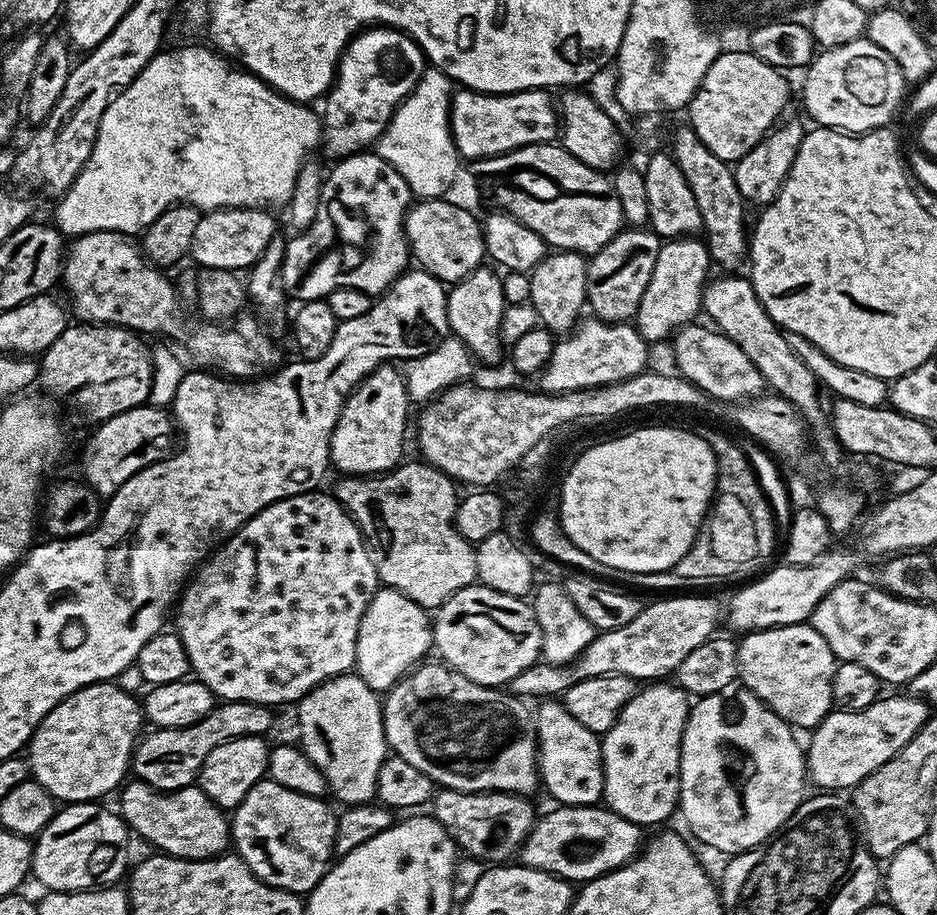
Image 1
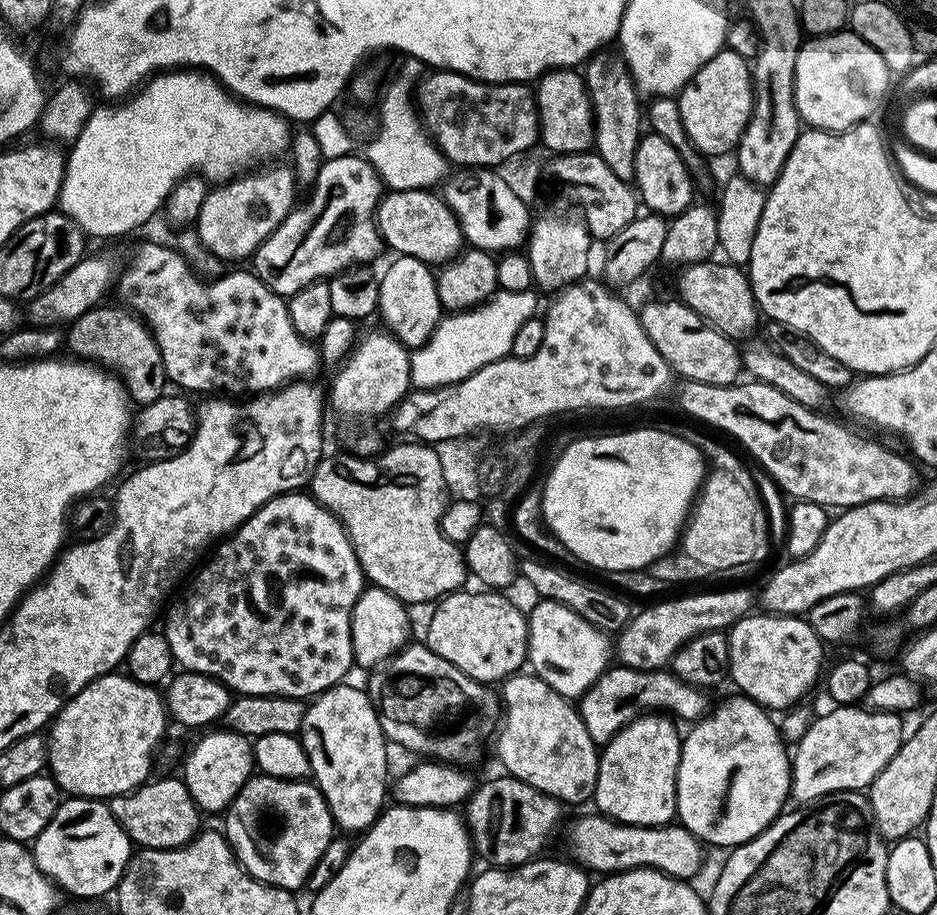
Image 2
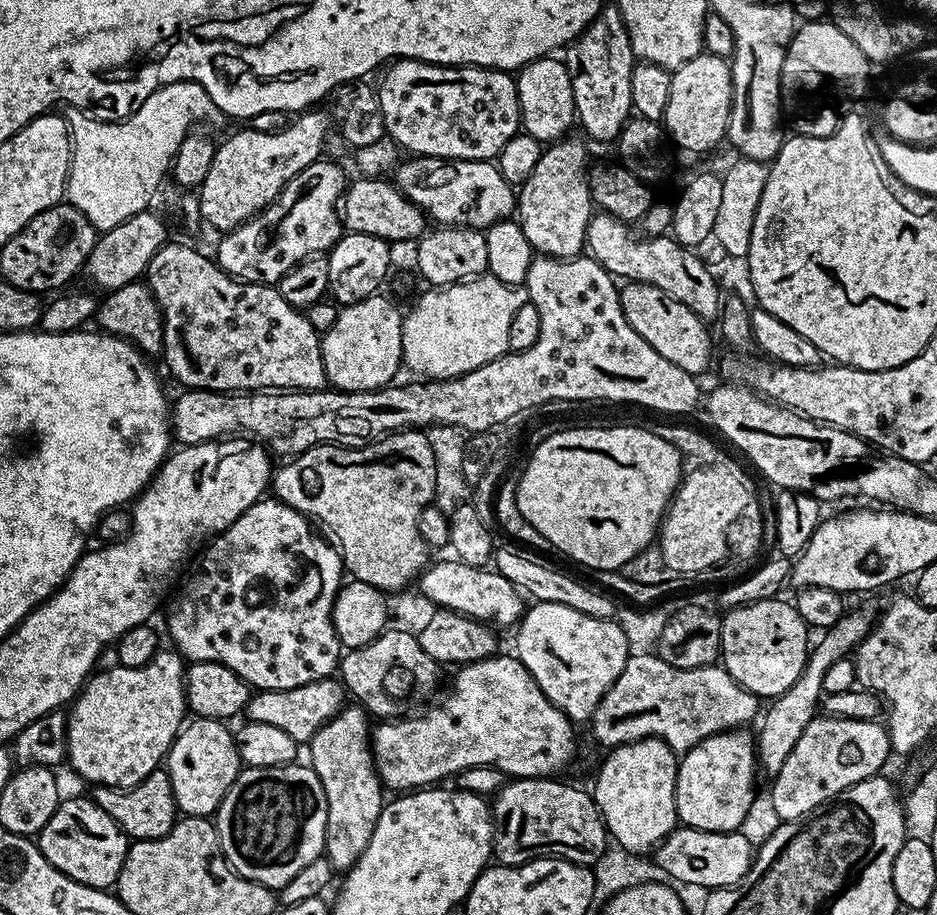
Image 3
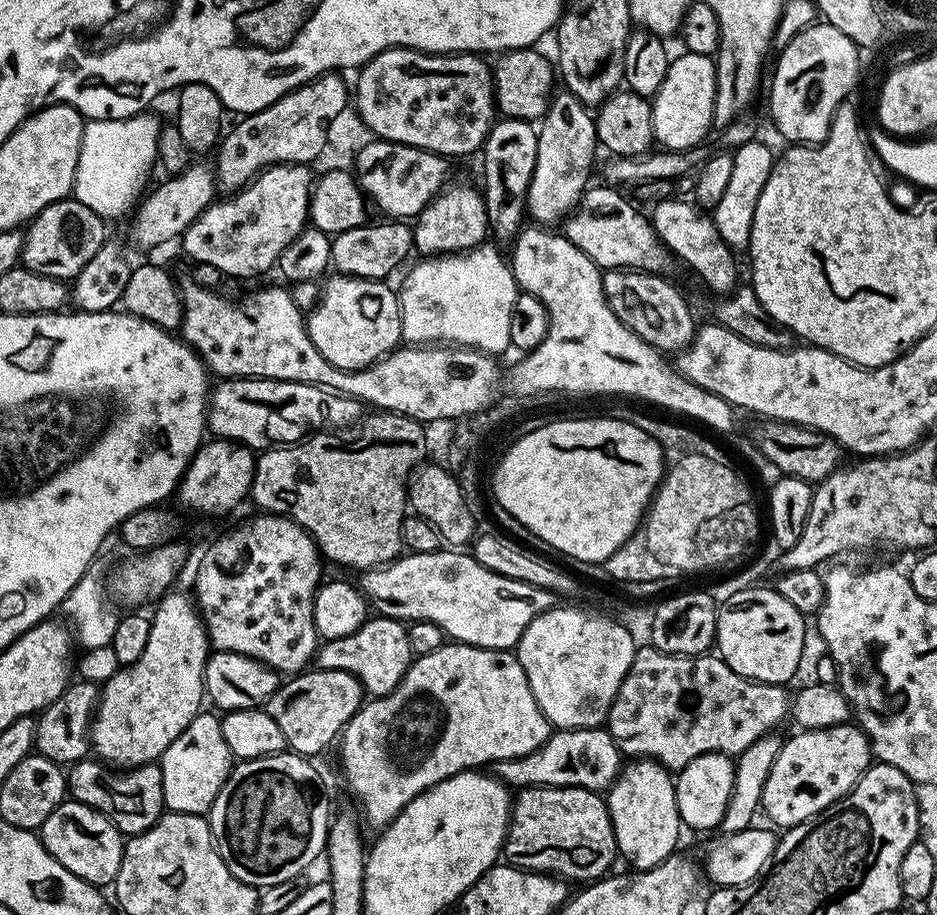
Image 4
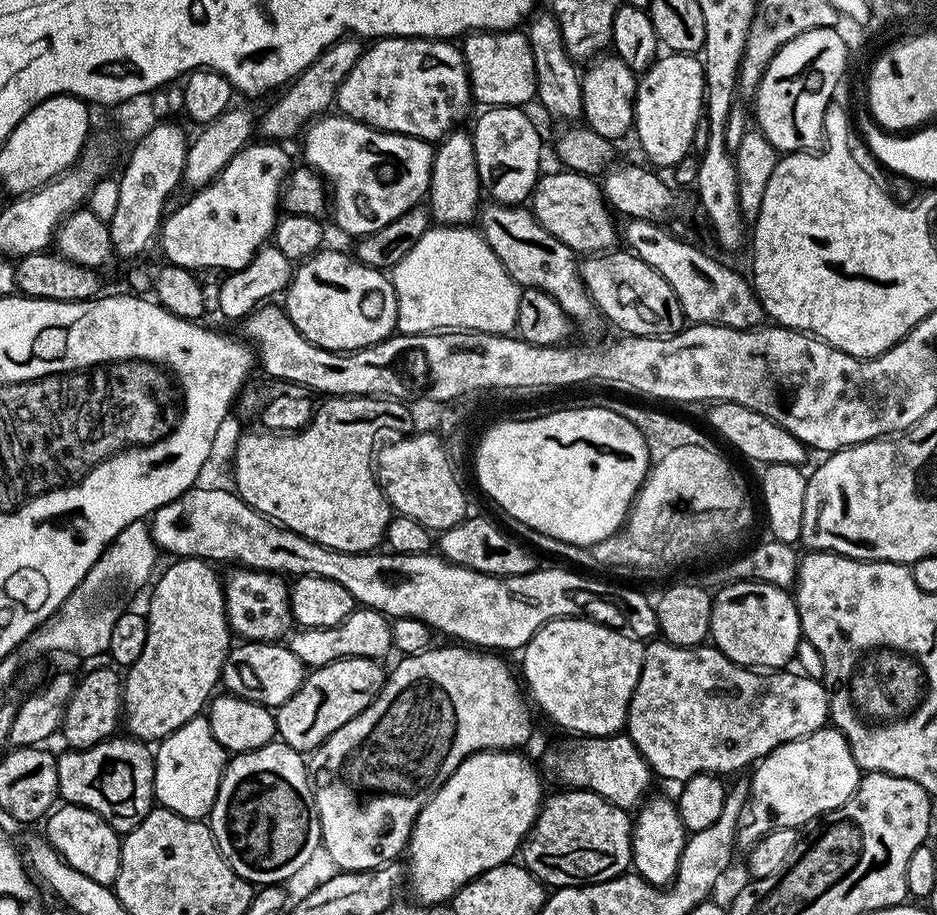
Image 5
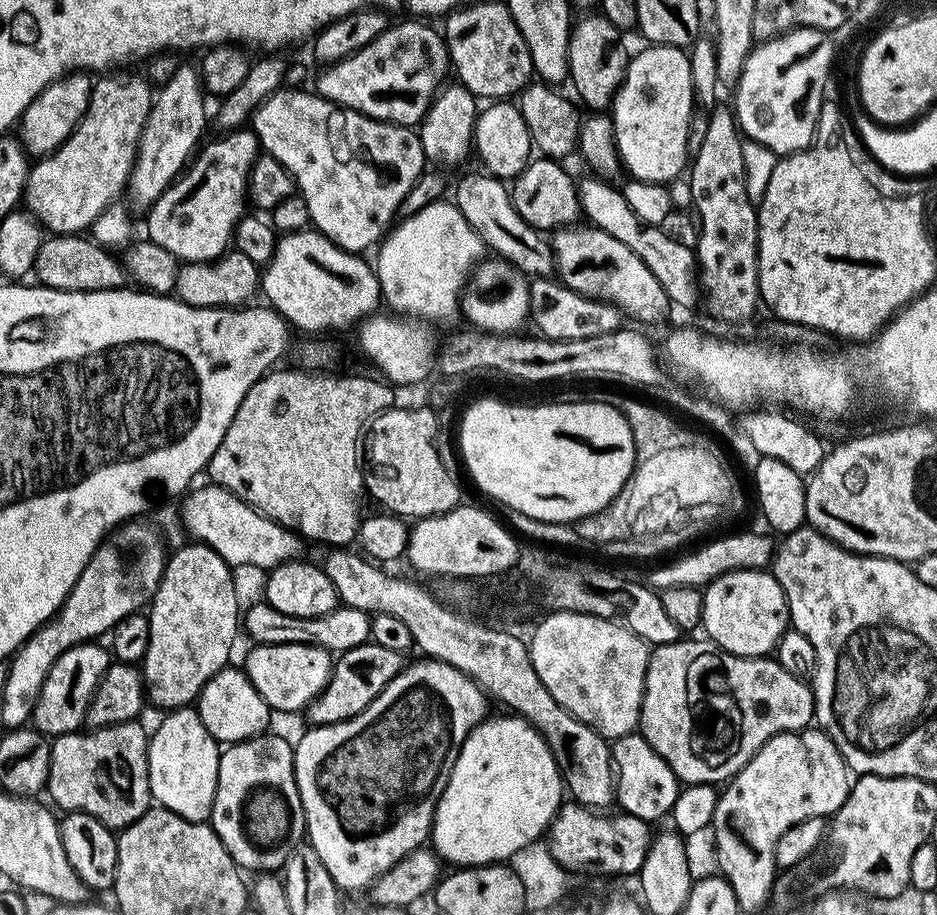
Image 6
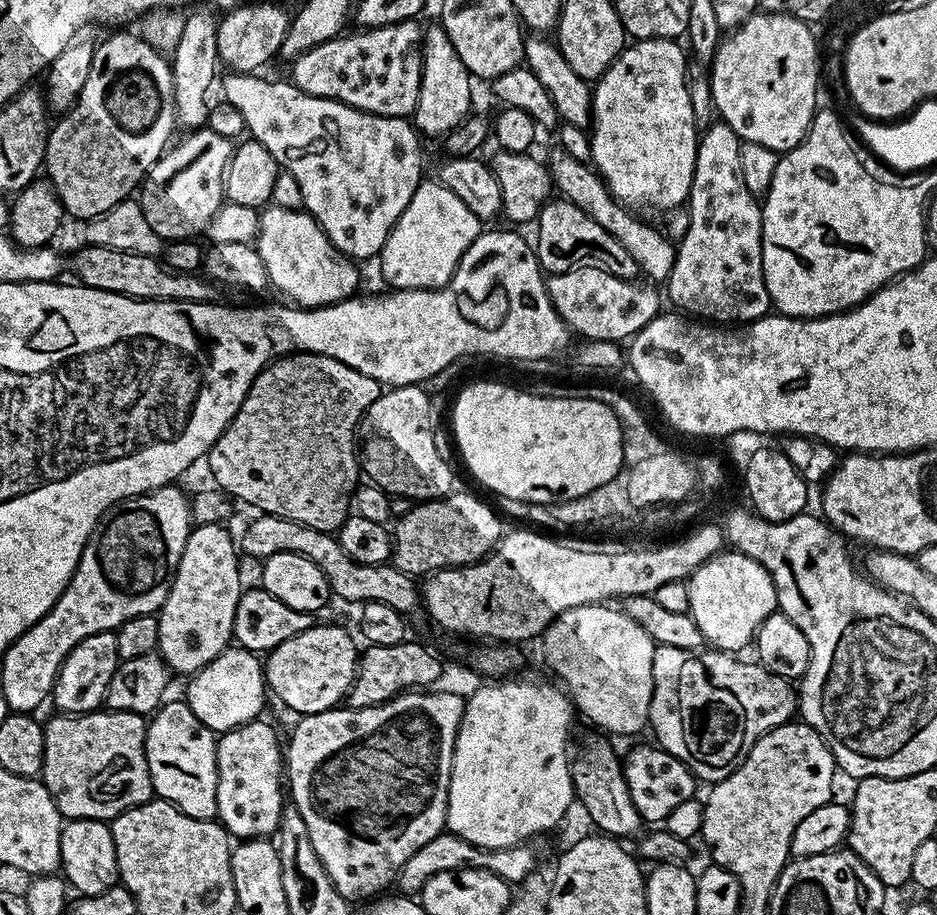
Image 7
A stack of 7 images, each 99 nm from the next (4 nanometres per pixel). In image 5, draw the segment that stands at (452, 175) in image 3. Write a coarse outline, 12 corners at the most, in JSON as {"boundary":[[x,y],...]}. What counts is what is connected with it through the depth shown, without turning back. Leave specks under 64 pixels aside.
{"boundary":[[343,114],[303,129],[351,238],[417,207],[427,140]]}

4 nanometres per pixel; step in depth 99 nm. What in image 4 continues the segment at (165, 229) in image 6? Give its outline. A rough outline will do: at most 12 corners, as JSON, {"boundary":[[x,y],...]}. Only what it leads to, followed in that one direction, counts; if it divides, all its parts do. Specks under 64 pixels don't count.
{"boundary":[[275,164],[184,231],[228,276],[266,271],[309,223],[313,169]]}

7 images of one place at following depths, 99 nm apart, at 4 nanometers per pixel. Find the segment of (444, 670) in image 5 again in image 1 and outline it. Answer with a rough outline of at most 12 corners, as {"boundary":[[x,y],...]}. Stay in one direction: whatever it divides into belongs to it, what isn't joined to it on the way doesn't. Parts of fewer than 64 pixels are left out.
{"boundary":[[559,699],[534,719],[543,791],[604,798],[601,737]]}

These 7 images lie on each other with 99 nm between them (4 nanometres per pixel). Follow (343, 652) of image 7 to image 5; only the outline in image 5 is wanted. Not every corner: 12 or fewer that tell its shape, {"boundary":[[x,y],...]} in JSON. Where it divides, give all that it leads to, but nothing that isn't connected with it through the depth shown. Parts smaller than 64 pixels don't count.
{"boundary":[[280,642],[229,647],[225,693],[273,710],[306,665]]}

